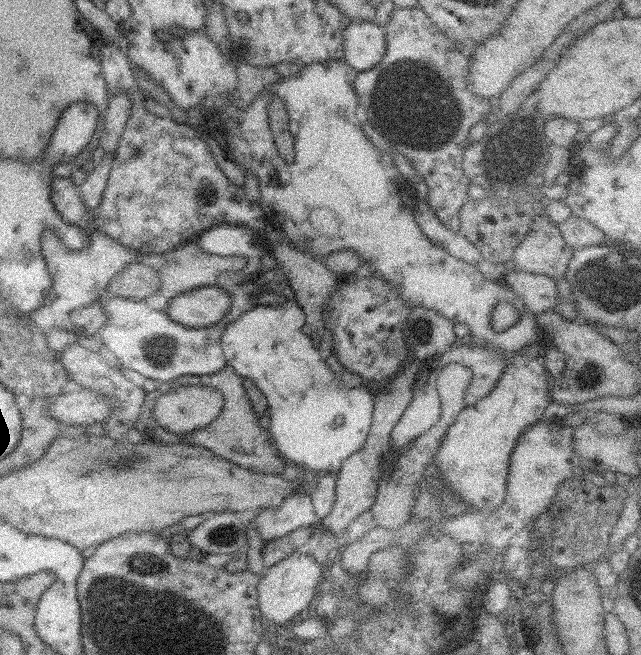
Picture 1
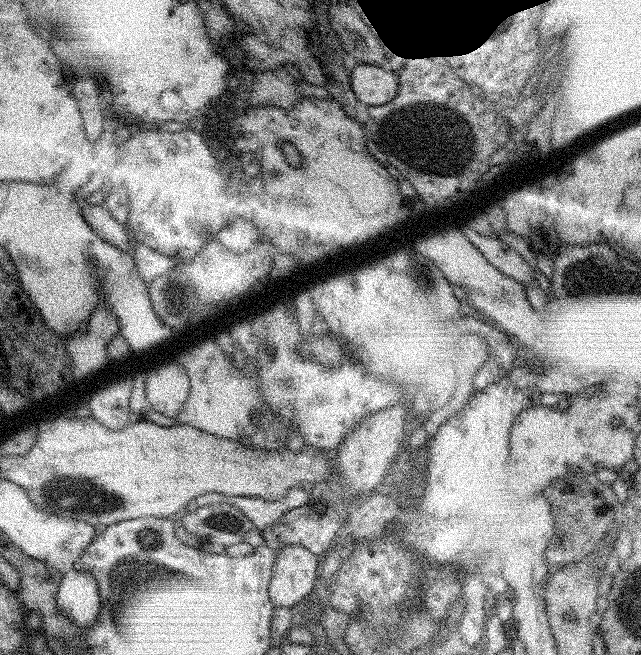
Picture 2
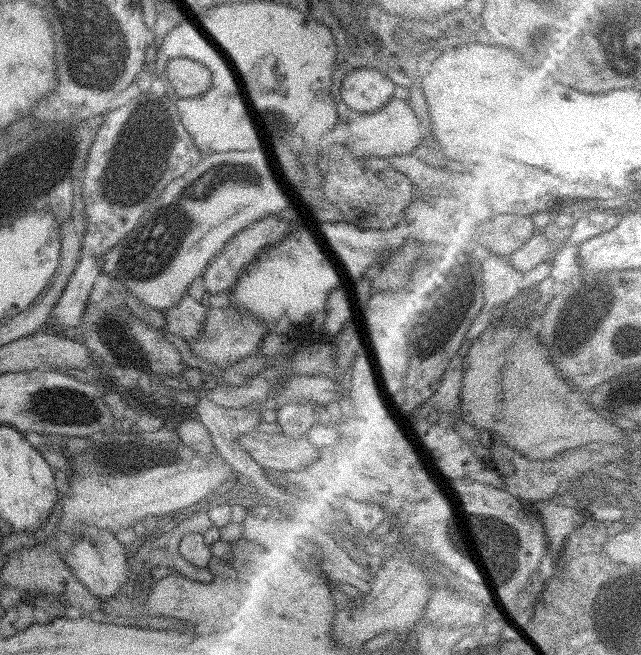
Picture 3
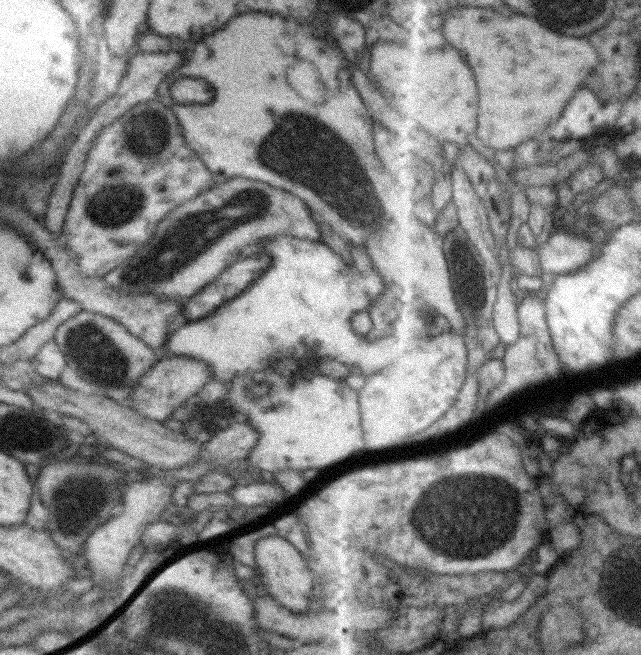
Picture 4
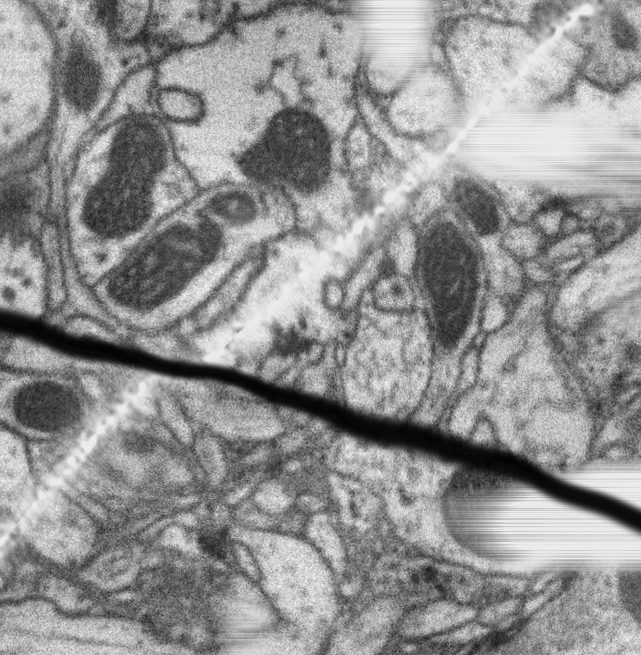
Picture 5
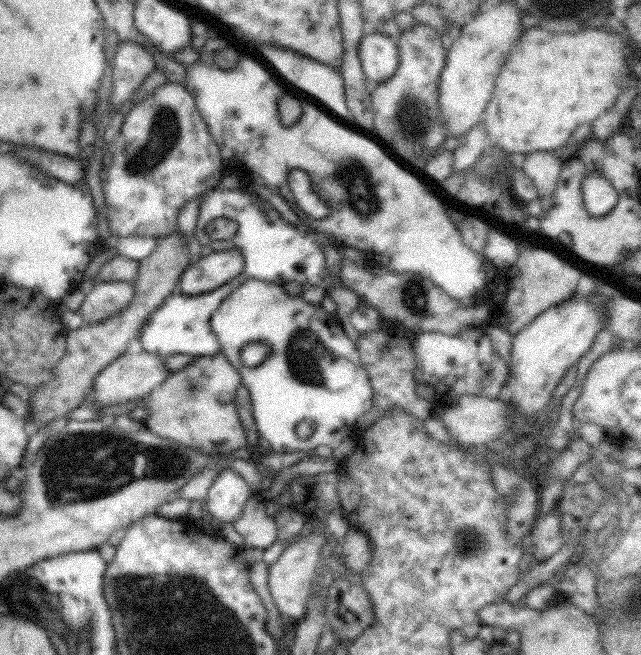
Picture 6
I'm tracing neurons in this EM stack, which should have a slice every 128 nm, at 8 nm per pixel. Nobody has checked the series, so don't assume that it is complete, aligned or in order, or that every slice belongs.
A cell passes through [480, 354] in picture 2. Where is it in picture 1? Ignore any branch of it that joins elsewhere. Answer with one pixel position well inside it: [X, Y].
[398, 490]

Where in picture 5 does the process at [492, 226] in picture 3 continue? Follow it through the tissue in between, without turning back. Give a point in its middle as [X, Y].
[525, 239]

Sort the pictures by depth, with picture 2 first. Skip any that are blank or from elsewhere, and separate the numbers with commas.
2, 1, 6, 4, 5, 3

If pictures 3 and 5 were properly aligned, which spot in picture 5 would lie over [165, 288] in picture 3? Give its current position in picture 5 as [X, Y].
[159, 322]

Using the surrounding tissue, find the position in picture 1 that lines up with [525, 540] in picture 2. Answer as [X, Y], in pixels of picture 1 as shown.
[536, 538]

